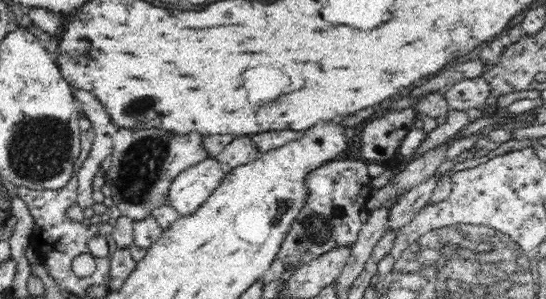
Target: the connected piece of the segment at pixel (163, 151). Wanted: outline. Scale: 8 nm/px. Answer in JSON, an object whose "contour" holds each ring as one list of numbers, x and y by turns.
{"contour":[[119,127,113,137,111,168,105,173,105,184,111,189,113,204,121,214,138,221,151,215,155,208,167,205,168,188,173,179,187,168,210,158,201,145,203,138,205,135,199,136,199,132,179,136,165,132,161,127]]}

